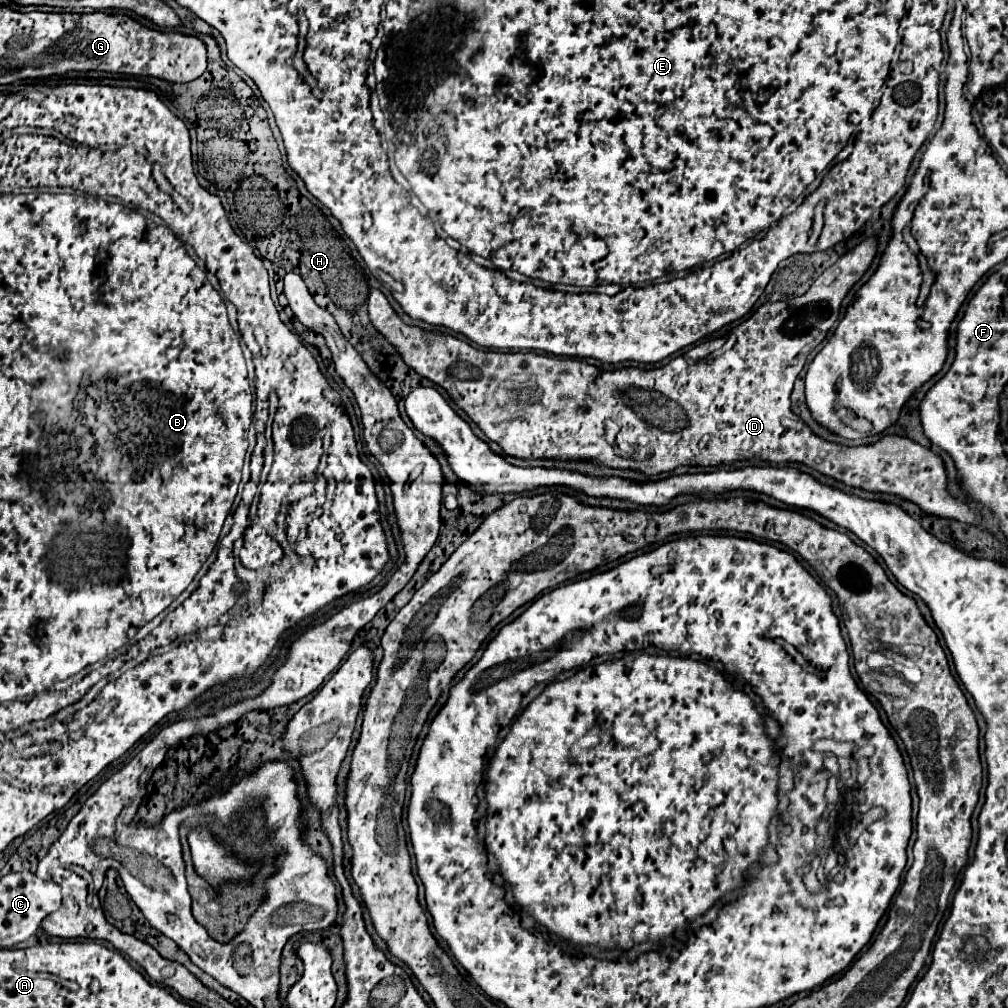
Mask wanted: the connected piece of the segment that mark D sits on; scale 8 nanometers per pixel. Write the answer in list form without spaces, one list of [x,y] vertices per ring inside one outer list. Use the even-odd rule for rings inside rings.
[[[869,237],[859,243],[855,249],[845,253],[833,267],[825,269],[823,275],[811,285],[809,293],[781,303],[765,303],[761,305],[749,319],[745,319],[739,327],[733,329],[737,337],[735,345],[717,355],[707,363],[699,363],[709,359],[715,351],[721,349],[723,339],[709,339],[705,343],[695,345],[687,353],[671,359],[667,365],[651,371],[643,369],[619,369],[619,371],[599,371],[593,365],[587,365],[581,359],[557,359],[539,353],[499,353],[499,351],[479,351],[469,343],[443,333],[423,331],[419,327],[409,327],[401,321],[401,317],[391,309],[389,301],[379,289],[369,291],[369,321],[371,325],[387,337],[397,353],[403,357],[405,365],[417,371],[421,377],[433,381],[435,385],[445,385],[443,389],[449,397],[459,405],[473,423],[495,441],[507,455],[519,459],[555,459],[555,461],[597,461],[603,467],[611,469],[633,469],[635,471],[653,471],[647,475],[669,473],[681,465],[699,465],[699,467],[717,467],[731,465],[735,461],[771,461],[771,463],[803,463],[807,467],[817,469],[819,473],[833,477],[849,487],[859,487],[869,493],[887,493],[907,499],[921,507],[921,511],[941,517],[953,519],[967,525],[981,525],[981,517],[973,513],[965,499],[951,495],[947,489],[947,473],[943,459],[935,455],[931,449],[907,439],[887,435],[881,441],[867,447],[841,447],[837,443],[827,443],[821,437],[815,437],[811,429],[791,411],[791,389],[793,383],[803,369],[809,351],[813,351],[835,325],[841,301],[849,293],[849,289],[865,275],[871,267],[873,257],[877,253],[877,239]],[[457,365],[469,365],[471,381],[461,381],[451,375]],[[655,393],[665,395],[675,403],[655,403],[659,401]],[[607,421],[619,425],[615,435],[615,445],[627,459],[615,453],[615,447],[607,441]]]

